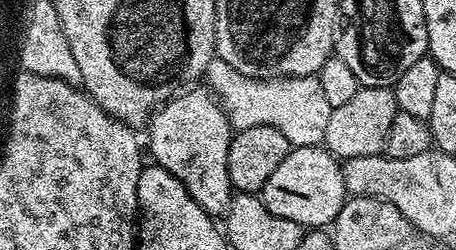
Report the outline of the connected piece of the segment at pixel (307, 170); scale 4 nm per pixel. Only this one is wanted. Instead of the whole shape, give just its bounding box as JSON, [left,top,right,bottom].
[261,147,349,230]

